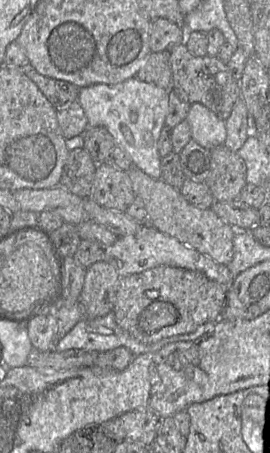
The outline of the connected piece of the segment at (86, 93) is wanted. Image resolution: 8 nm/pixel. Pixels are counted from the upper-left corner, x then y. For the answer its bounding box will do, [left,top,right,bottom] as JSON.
[77,78,169,179]

